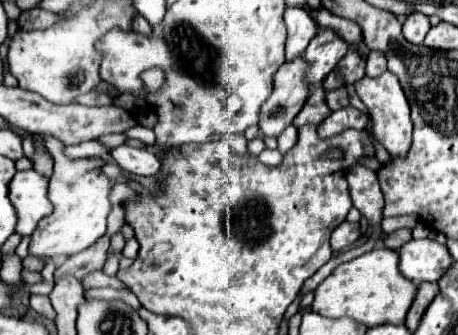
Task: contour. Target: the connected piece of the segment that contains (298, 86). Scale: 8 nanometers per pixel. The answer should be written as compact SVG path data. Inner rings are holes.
M296 59L292 63L284 63L274 73L274 91L260 111L260 133L266 137L278 137L292 119L302 109L308 97L308 85L302 81L306 71L306 63Z

